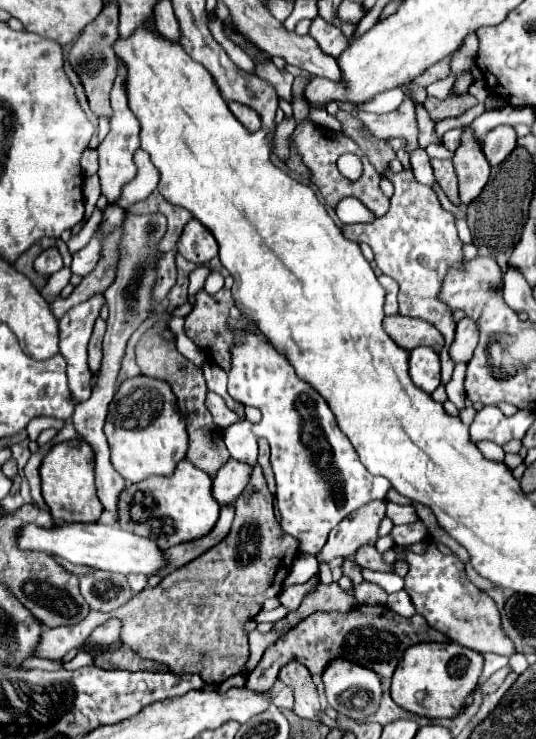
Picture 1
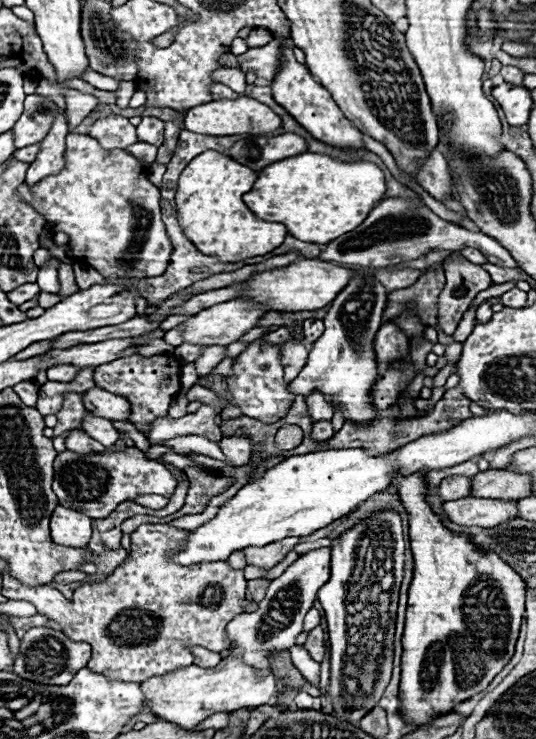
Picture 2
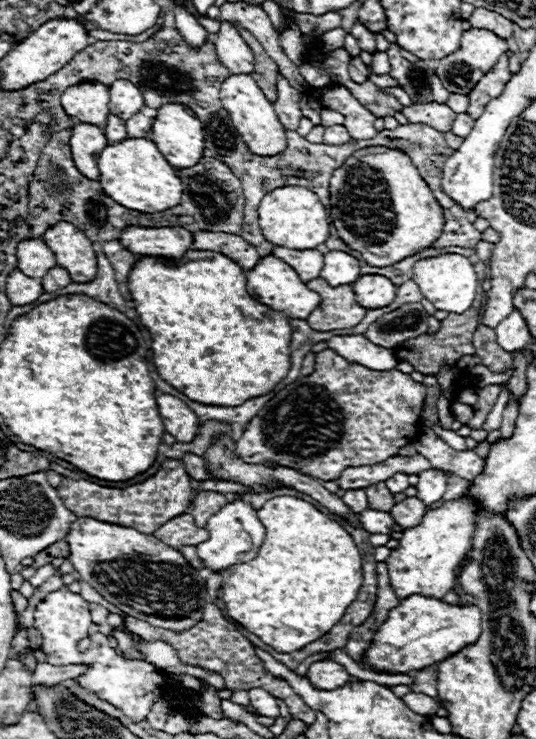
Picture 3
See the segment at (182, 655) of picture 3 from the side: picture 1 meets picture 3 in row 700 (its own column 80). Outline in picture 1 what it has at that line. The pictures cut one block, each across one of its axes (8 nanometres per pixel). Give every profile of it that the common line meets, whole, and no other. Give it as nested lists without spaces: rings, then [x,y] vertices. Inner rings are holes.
[[[122,228],[114,230],[114,234],[110,234],[104,240],[104,250],[102,250],[102,258],[98,262],[98,266],[94,268],[94,272],[90,272],[80,286],[74,288],[74,292],[68,298],[60,298],[56,302],[52,302],[52,314],[60,320],[72,306],[86,302],[88,298],[102,294],[116,278],[116,264],[118,264],[118,242],[120,242],[120,234]]]

